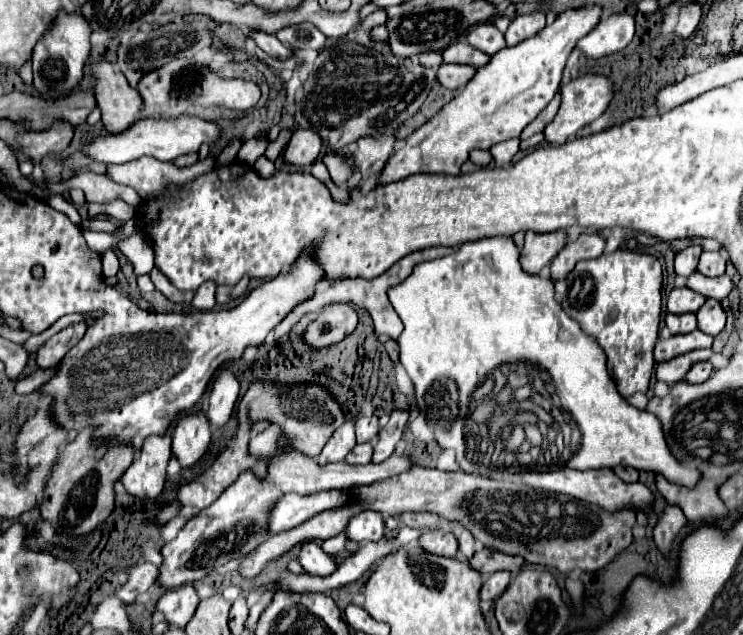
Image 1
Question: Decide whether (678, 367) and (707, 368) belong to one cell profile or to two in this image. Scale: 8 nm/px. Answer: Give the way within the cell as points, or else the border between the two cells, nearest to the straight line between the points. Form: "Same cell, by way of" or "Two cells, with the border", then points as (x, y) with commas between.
Two cells, with the border (684, 381), (685, 376), (689, 373), (689, 370), (691, 370), (691, 368), (695, 364), (697, 364), (697, 362), (710, 360)

